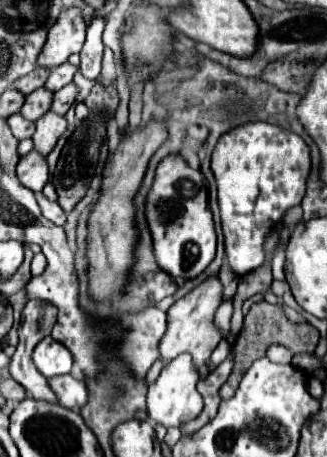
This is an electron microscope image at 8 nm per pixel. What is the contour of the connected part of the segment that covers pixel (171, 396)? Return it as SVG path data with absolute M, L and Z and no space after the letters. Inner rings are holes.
M183 353L183 355L175 357L169 365L163 367L163 371L155 379L155 383L149 385L149 393L147 393L147 413L149 413L149 417L163 427L181 427L189 419L195 419L203 409L203 399L201 399L199 391L195 389L197 381L199 381L199 373L193 365L191 355Z

